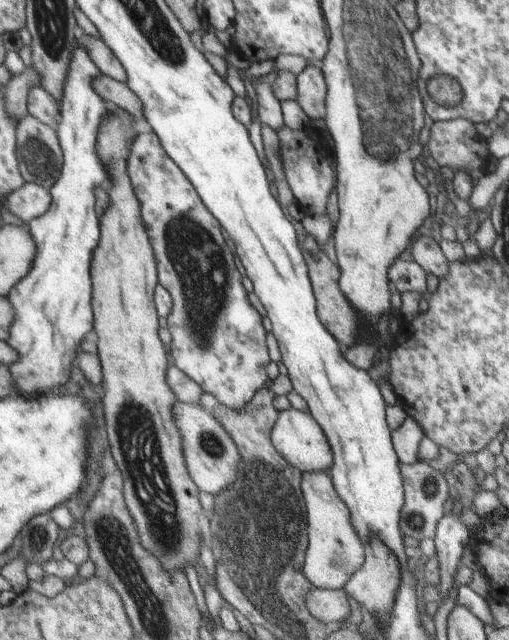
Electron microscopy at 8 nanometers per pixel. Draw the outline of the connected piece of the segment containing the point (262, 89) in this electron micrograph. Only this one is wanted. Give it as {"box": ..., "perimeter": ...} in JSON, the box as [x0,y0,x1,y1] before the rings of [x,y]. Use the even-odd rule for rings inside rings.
{"box":[252,76,283,132],"perimeter":[[[266,76],[264,82],[255,84],[252,78],[252,85],[256,94],[256,112],[260,123],[270,126],[275,132],[283,125],[283,114],[279,105],[279,100],[274,98],[271,91],[272,76]]]}

